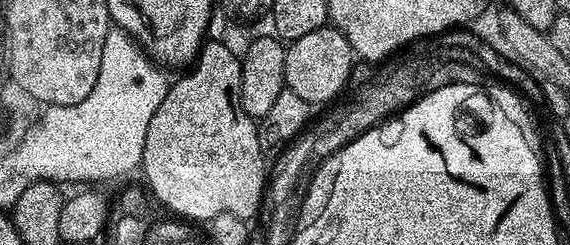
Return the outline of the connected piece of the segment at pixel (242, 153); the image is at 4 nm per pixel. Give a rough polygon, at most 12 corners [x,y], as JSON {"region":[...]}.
{"region":[[210,38],[167,87],[140,172],[190,222],[268,183],[242,61]]}

